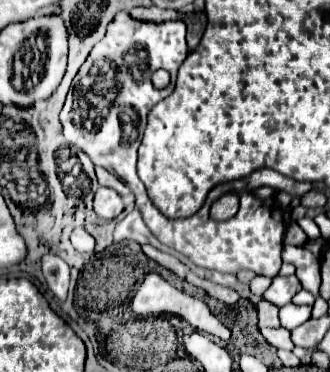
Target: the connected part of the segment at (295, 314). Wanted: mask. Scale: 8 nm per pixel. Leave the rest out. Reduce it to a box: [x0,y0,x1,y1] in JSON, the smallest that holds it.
[280,303,312,331]

